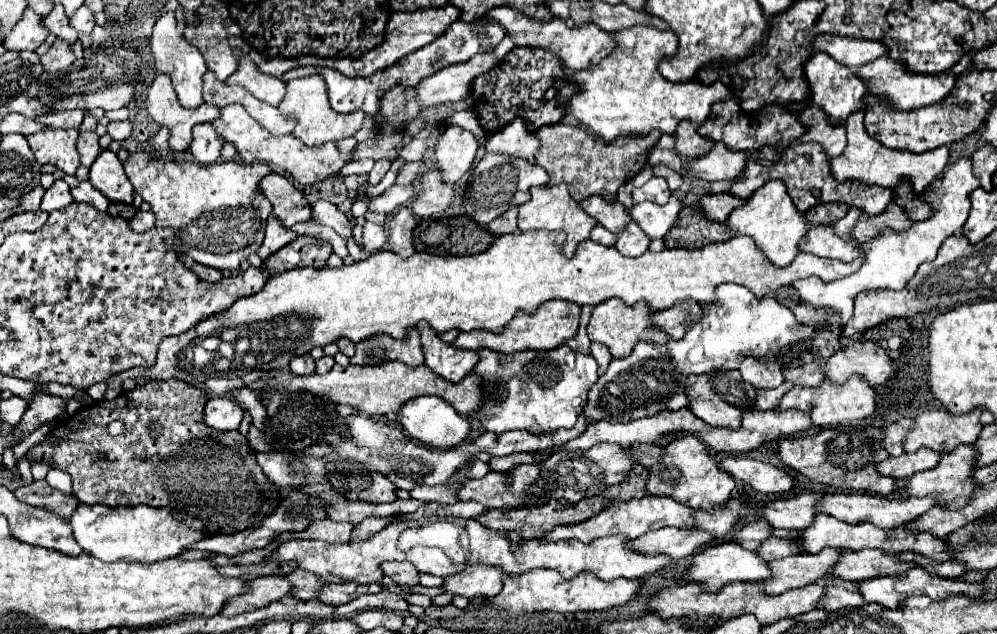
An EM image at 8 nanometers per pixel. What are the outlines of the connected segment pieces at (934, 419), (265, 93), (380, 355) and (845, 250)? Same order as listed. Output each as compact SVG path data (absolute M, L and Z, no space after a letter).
M927 410L913 418L913 430L909 430L903 438L903 450L905 452L915 452L919 448L931 448L935 452L951 452L959 444L973 444L981 432L979 424L981 410L973 410L969 414L949 414L947 410Z
M243 56L239 60L239 68L227 78L227 84L229 86L233 86L233 84L243 86L255 98L269 102L271 106L279 106L279 102L285 98L285 82L281 82L275 76L261 74L257 70L257 66L247 56Z
M409 328L403 340L393 340L391 336L371 336L357 344L357 352L351 358L351 364L373 366L383 362L399 360L407 366L421 366L423 364L423 348L419 340L419 332Z
M811 226L797 246L799 252L809 252L821 258L837 258L841 262L853 262L859 256L855 240L843 242L831 226Z

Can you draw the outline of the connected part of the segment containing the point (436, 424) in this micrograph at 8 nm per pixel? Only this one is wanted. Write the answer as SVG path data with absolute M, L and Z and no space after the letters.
M437 396L413 398L407 404L403 404L403 408L399 410L397 416L399 416L397 420L401 422L401 426L405 428L405 432L411 438L415 438L427 446L433 446L433 448L453 448L453 446L461 444L467 438L467 432L471 426L465 416L459 416L451 404L447 404L445 400L441 400Z

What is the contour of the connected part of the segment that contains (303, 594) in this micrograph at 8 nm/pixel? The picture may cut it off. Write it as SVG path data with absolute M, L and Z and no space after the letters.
M293 570L285 576L291 584L291 592L289 596L297 598L297 600L313 600L317 590L323 586L321 580L317 580L317 576L303 572L303 570Z

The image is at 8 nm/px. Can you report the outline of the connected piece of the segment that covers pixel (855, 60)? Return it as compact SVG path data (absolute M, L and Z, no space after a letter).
M817 34L813 40L813 48L829 54L833 60L847 68L857 68L867 64L869 60L877 60L887 54L887 46L873 40L855 40L833 34Z

